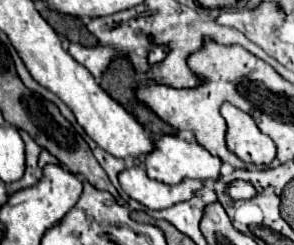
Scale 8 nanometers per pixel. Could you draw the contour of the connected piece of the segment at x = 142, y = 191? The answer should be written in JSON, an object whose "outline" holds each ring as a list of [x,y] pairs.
{"outline":[[[139,166],[123,170],[119,174],[119,182],[129,198],[141,202],[149,210],[163,210],[173,204],[187,202],[197,190],[203,188],[203,182],[199,180],[185,180],[181,184],[169,186],[165,182],[149,178],[147,172]]]}

